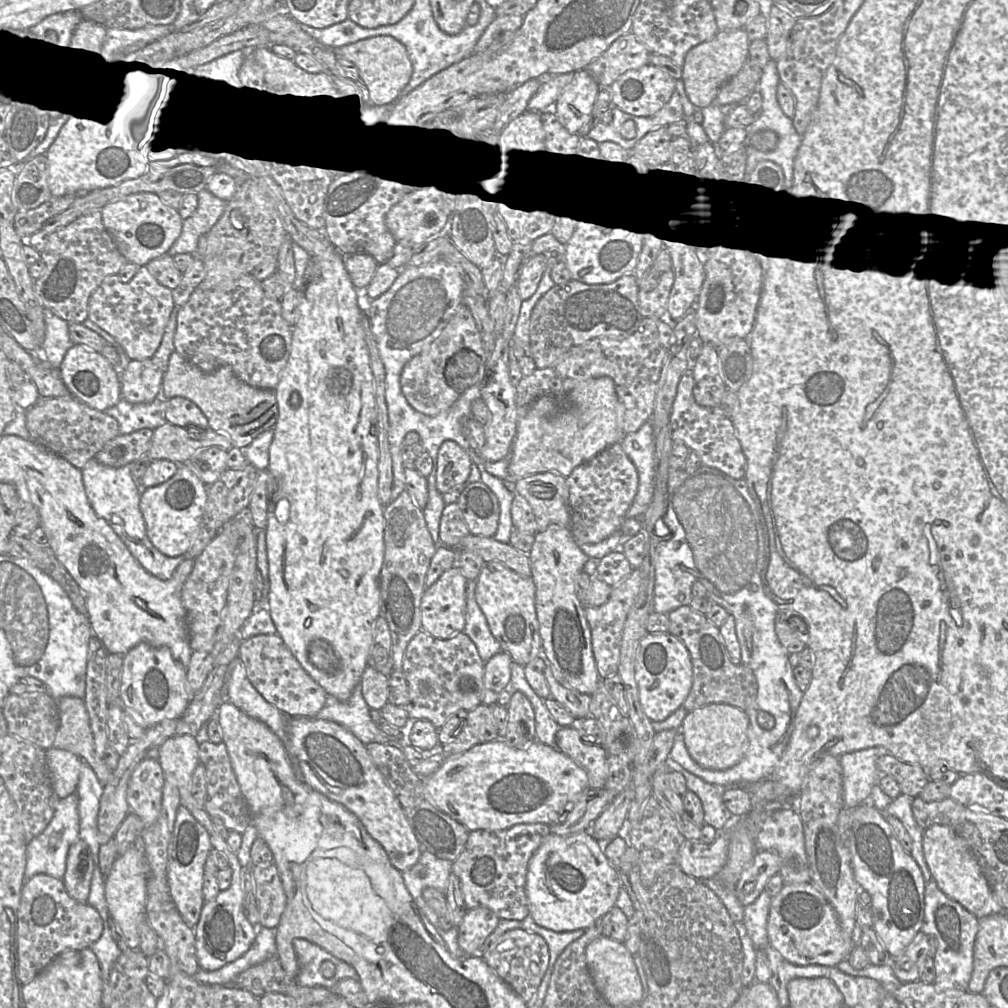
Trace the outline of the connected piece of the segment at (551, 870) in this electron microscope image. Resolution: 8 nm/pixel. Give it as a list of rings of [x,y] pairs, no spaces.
[[[589,832],[550,834],[533,854],[527,871],[529,912],[536,924],[555,932],[589,929],[616,906],[622,884],[619,872]]]

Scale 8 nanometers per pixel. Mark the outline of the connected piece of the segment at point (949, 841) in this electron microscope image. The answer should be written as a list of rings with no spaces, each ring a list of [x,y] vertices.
[[[934,824],[925,829],[923,852],[932,878],[949,898],[961,904],[978,919],[1004,911],[969,846],[951,827]]]

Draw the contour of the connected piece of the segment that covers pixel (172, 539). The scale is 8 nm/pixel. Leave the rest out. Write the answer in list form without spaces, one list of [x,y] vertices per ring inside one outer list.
[[[179,464],[177,472],[166,482],[147,487],[140,495],[140,510],[152,544],[167,556],[186,554],[200,527],[208,498],[208,486],[189,466]]]

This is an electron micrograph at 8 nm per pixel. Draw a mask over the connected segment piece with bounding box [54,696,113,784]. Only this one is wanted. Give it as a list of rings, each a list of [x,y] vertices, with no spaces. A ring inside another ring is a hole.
[[[63,696],[57,700],[57,707],[60,725],[54,747],[79,756],[94,770],[102,784],[108,783],[113,776],[113,770],[95,755],[89,714],[83,699]]]

